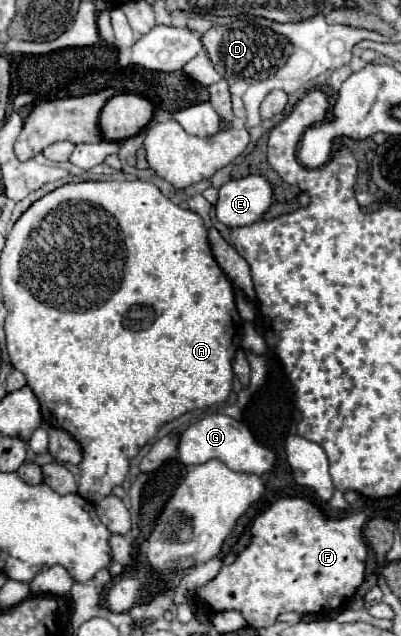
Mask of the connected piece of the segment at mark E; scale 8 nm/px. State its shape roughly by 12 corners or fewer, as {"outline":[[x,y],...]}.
{"outline":[[262,175],[220,187],[216,217],[226,227],[252,225],[270,209]]}

